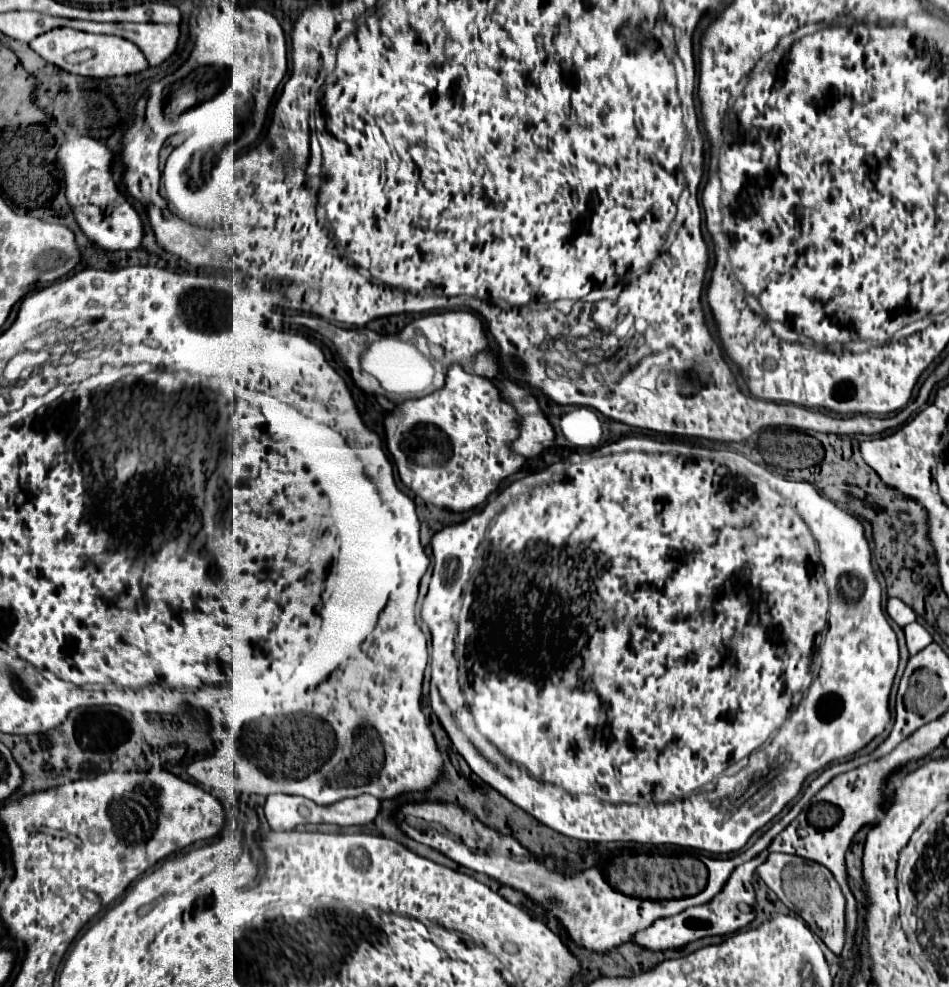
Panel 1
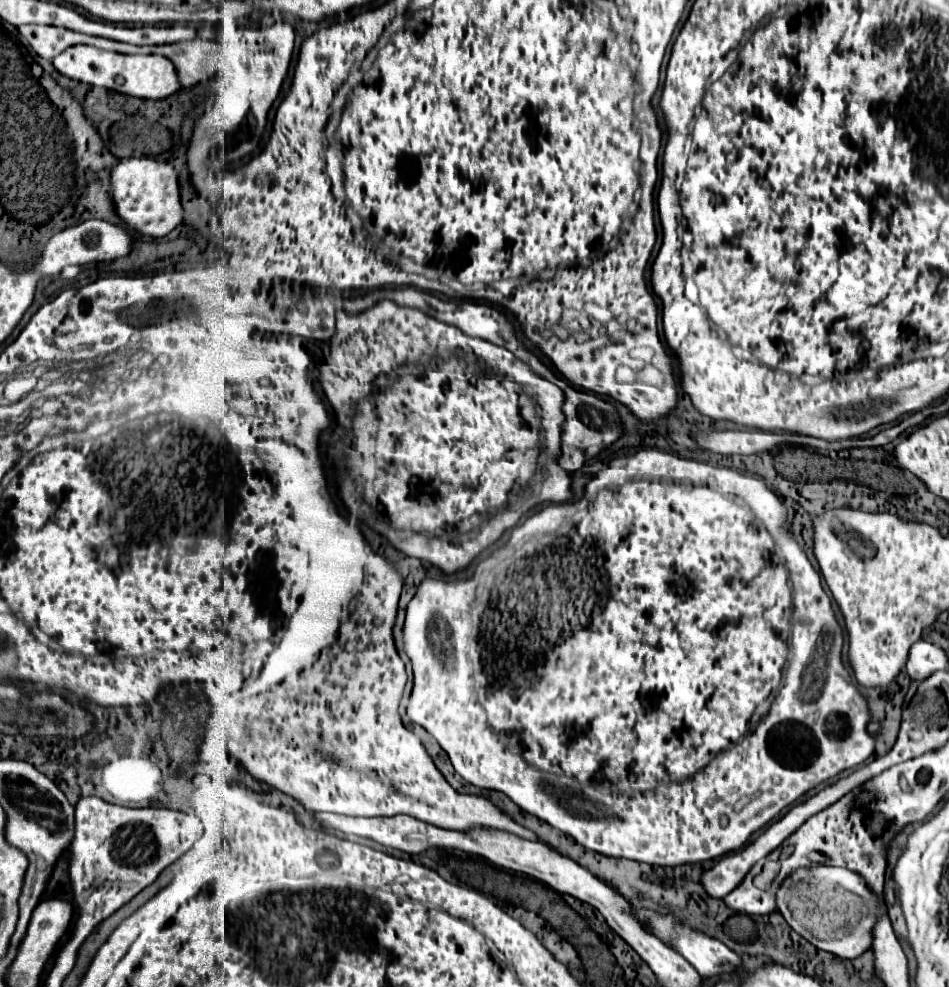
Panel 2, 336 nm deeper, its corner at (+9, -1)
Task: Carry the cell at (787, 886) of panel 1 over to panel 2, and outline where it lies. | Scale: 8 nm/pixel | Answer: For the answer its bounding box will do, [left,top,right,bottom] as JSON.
[776,865,878,959]

